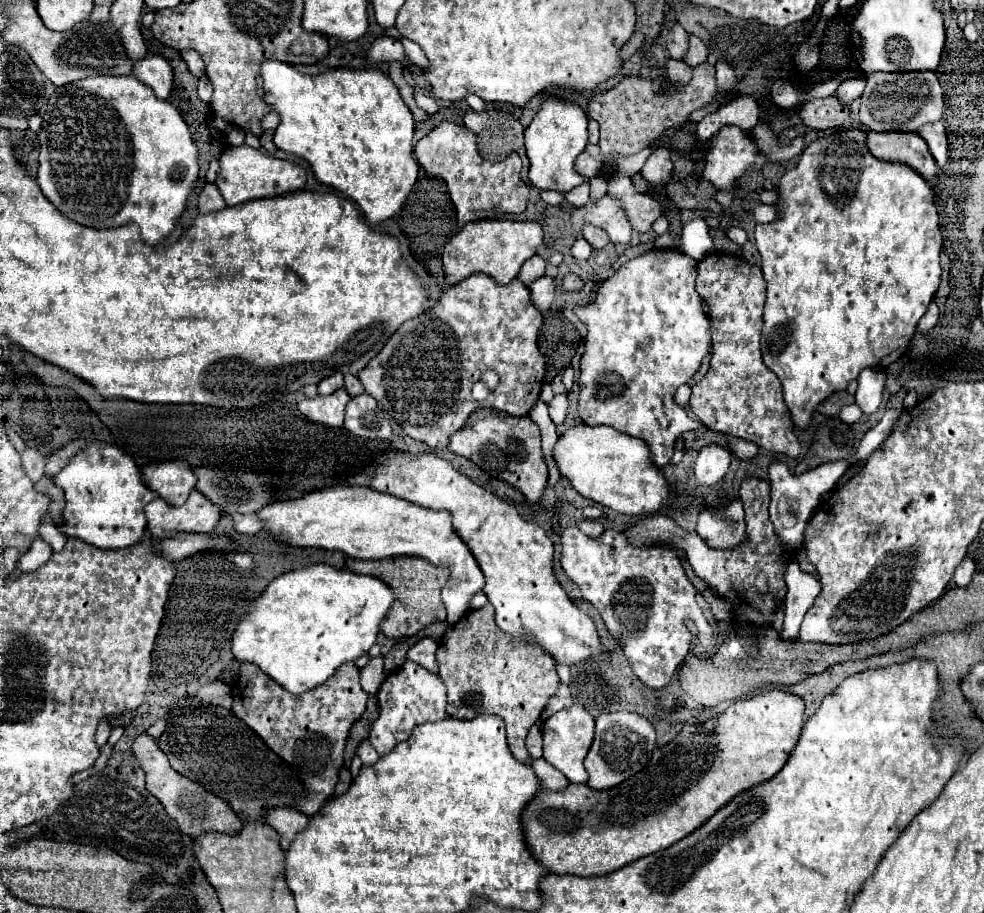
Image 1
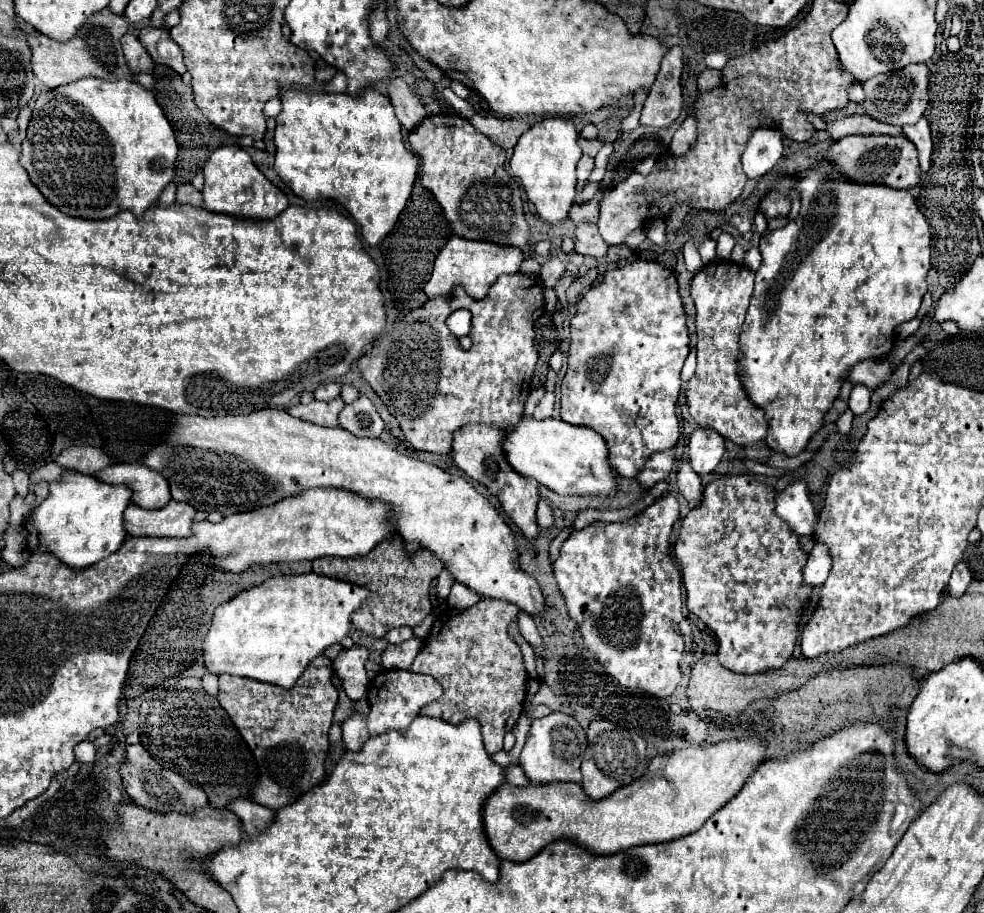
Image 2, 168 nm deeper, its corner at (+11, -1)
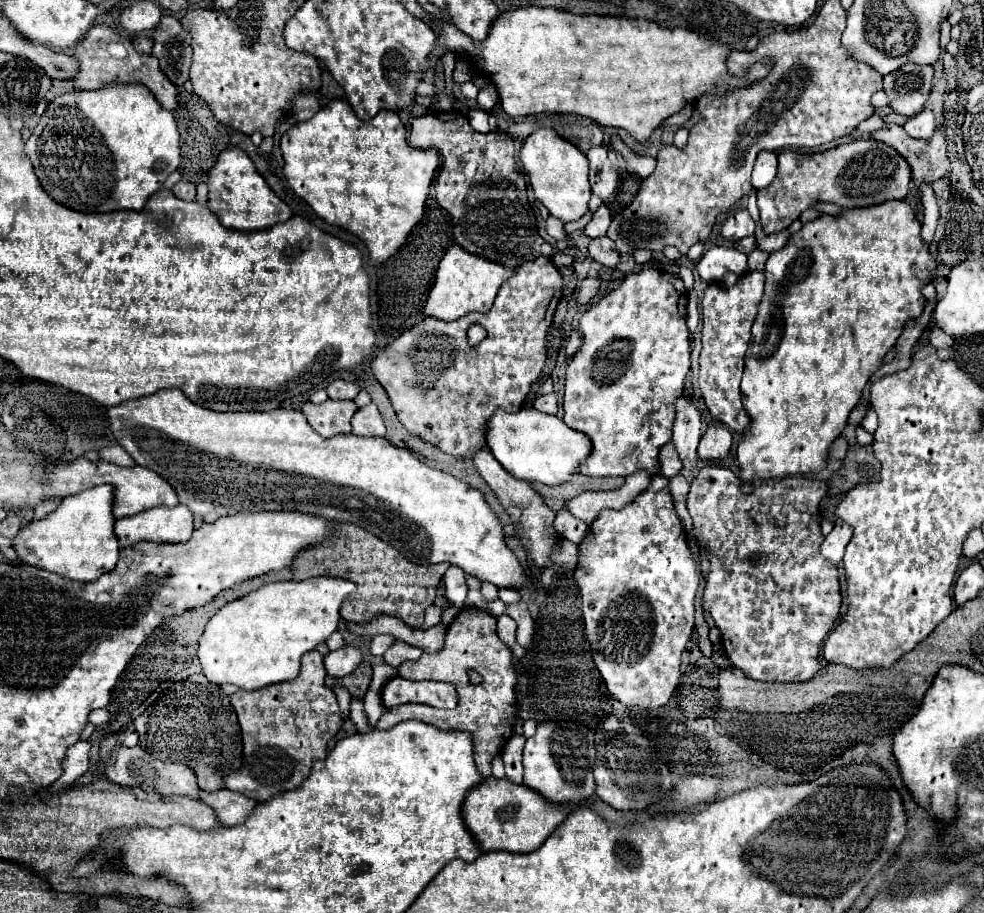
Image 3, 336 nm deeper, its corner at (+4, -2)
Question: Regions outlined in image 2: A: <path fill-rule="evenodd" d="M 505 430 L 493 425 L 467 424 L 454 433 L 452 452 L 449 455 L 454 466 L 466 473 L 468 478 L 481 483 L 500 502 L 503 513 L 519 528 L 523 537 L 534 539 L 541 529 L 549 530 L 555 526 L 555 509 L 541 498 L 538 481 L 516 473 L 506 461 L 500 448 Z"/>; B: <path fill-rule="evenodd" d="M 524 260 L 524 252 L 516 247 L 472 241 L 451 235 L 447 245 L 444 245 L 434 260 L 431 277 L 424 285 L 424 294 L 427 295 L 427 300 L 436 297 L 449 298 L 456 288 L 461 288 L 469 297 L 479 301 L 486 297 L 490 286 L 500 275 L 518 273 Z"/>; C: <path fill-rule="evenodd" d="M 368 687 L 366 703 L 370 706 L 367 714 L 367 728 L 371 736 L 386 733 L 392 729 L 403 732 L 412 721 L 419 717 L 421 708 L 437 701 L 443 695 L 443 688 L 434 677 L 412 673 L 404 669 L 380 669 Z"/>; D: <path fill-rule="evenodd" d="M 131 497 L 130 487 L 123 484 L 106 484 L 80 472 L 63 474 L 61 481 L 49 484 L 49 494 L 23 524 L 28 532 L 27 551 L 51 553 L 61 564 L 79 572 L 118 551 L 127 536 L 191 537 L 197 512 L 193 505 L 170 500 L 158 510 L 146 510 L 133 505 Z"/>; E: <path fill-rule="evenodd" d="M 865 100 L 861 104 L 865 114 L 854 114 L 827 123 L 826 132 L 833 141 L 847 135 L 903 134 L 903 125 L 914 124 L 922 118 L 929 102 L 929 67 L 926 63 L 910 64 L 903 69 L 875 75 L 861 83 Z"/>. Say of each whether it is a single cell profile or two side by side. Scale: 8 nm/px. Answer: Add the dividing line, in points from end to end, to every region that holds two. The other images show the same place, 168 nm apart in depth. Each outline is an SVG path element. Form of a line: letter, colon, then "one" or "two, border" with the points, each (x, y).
A: two, border (541, 498), (536, 506), (536, 521), (541, 528)
B: one
C: one
D: two, border (130, 501), (122, 513), (122, 525), (127, 535)
E: two, border (864, 114), (883, 122), (901, 126)

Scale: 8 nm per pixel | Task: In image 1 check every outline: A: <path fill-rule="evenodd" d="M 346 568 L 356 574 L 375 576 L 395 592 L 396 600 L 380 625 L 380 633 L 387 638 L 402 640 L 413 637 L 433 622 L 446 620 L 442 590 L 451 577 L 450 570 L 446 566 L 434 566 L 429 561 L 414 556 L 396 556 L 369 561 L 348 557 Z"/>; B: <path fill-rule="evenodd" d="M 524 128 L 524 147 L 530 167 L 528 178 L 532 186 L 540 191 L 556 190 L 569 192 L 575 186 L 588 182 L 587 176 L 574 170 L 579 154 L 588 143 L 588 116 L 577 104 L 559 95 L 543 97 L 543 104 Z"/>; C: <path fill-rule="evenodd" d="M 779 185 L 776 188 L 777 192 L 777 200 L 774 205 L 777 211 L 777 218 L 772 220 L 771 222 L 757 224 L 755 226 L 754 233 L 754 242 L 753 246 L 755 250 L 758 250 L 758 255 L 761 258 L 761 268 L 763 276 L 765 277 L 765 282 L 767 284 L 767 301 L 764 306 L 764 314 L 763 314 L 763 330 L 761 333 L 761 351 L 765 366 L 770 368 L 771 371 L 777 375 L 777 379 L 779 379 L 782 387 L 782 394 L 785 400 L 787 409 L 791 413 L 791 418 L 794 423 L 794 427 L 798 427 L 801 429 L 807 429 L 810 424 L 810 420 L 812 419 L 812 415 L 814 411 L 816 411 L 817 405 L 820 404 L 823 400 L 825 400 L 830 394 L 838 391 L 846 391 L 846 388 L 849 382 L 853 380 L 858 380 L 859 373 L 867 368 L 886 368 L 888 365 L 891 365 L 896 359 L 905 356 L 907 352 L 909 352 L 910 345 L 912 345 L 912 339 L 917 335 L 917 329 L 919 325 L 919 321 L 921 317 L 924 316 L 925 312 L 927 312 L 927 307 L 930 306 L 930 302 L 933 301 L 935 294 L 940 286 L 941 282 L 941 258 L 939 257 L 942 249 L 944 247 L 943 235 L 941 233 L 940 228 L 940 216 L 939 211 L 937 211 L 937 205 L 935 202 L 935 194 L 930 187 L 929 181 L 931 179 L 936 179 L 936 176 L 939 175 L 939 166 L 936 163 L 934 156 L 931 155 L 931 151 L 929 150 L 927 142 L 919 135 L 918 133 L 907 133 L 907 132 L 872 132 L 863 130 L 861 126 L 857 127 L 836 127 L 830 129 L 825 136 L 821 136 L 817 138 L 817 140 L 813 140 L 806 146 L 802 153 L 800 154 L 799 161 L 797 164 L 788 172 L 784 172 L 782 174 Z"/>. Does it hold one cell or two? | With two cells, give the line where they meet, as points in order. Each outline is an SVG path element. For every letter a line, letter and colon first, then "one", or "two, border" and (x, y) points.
A: one
B: one
C: two, border (867, 131), (866, 144), (873, 155), (891, 162), (907, 164), (928, 182)

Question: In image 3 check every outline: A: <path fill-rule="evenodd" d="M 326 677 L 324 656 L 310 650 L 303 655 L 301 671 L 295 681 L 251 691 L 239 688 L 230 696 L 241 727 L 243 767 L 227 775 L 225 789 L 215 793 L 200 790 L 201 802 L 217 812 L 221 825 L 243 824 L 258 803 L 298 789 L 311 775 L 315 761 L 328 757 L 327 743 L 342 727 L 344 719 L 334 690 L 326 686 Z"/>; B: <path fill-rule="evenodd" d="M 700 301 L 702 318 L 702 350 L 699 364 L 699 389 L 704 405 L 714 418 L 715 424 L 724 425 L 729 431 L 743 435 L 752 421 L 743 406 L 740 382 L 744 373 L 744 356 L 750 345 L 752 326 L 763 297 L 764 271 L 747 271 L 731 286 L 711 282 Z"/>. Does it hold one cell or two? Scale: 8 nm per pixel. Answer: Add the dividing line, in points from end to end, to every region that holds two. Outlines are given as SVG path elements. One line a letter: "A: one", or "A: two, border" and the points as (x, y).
A: two, border (226, 788), (240, 792), (257, 803)
B: one

